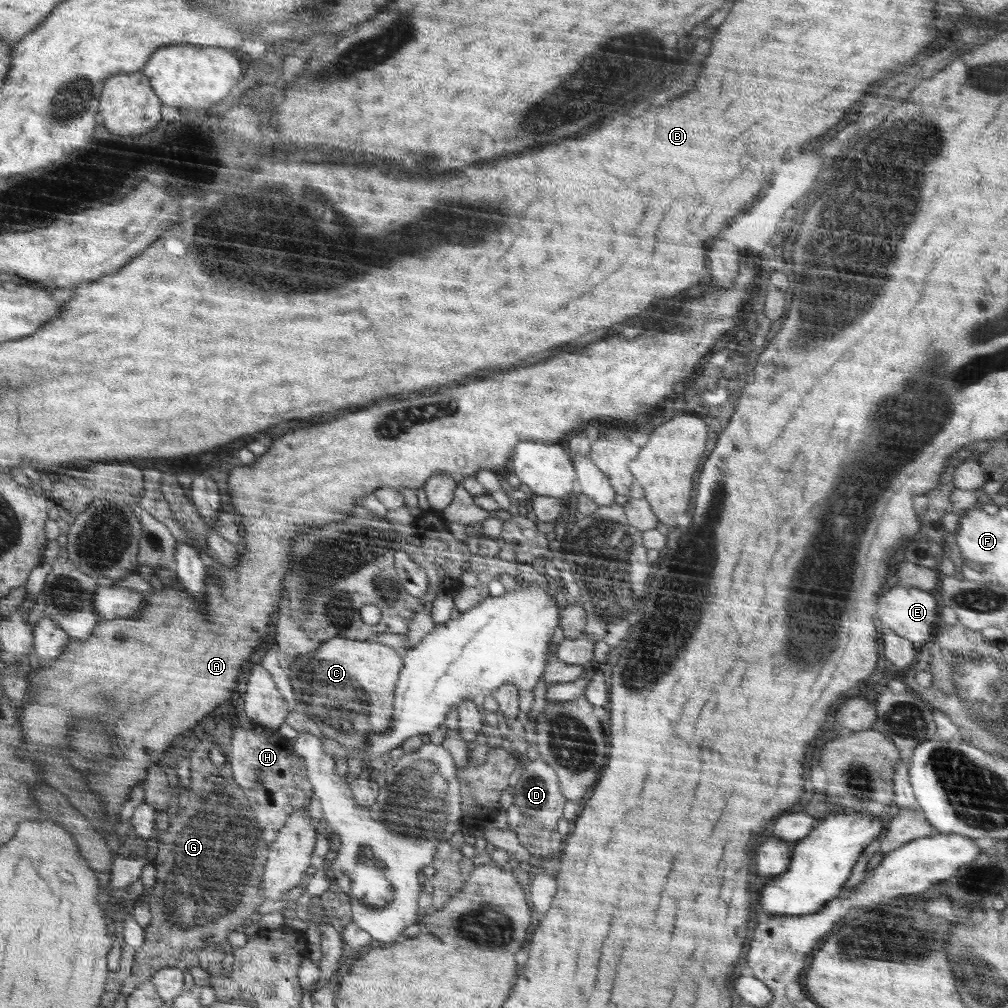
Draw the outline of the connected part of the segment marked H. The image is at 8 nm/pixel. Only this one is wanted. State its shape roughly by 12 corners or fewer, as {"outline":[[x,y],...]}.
{"outline":[[259,723],[228,754],[270,846],[306,809],[324,829],[303,758]]}

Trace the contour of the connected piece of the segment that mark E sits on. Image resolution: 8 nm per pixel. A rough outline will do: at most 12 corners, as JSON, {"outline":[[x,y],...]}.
{"outline":[[898,584],[872,610],[914,644],[940,621],[936,593]]}

